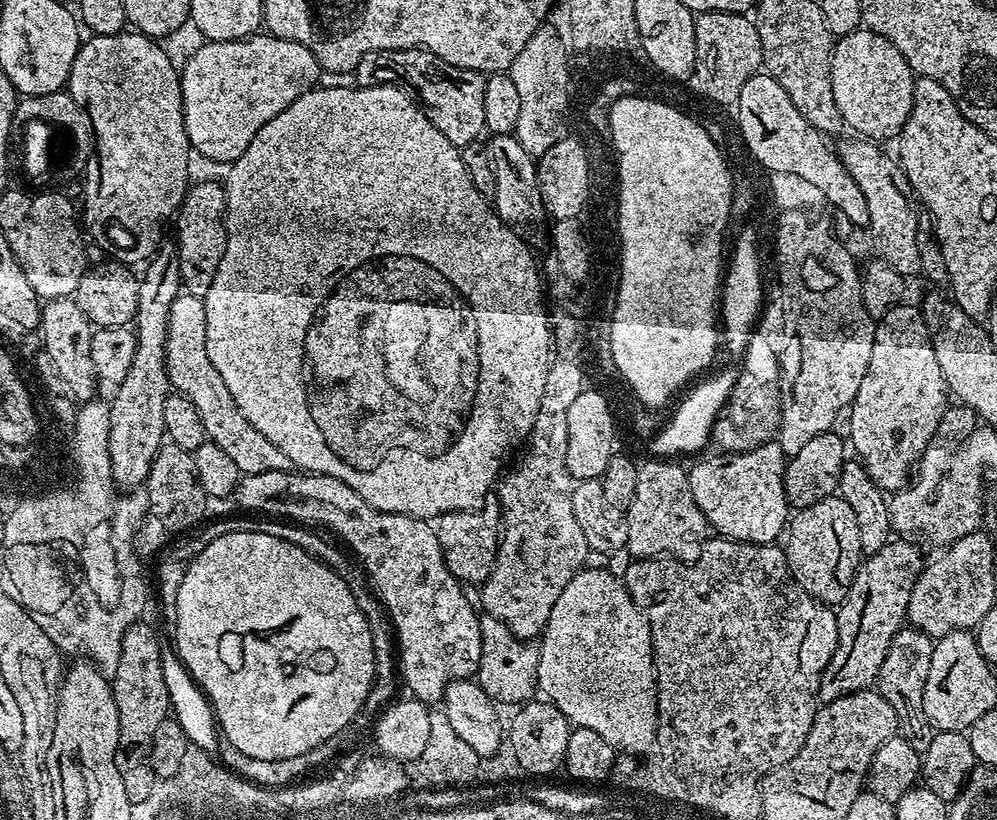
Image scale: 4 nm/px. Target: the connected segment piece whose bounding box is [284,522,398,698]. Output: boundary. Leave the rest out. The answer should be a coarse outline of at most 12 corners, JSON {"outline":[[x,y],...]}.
{"outline":[[284,522],[284,540],[318,558],[354,594],[370,626],[373,697],[395,697],[398,649],[384,605],[361,569],[308,526]]}

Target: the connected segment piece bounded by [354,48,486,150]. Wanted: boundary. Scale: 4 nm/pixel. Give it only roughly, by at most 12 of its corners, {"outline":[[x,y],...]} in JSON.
{"outline":[[424,48],[366,54],[361,88],[401,88],[462,150],[485,135],[485,73]]}

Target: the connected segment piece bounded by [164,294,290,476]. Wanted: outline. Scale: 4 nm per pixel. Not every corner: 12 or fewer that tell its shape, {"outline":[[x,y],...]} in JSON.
{"outline":[[181,294],[166,338],[168,383],[244,476],[286,472],[246,422],[206,351],[206,306]]}

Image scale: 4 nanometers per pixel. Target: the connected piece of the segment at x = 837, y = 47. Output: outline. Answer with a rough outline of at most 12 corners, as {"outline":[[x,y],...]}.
{"outline":[[867,30],[832,50],[834,102],[853,133],[904,129],[916,80]]}

